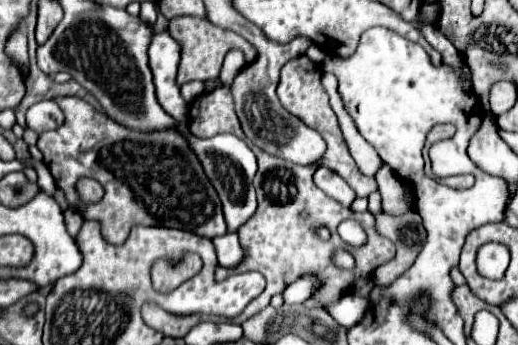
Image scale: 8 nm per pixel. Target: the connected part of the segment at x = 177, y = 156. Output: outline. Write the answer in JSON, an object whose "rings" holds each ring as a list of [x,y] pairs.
{"rings":[[[58,96],[54,102],[64,112],[64,124],[40,134],[38,148],[72,208],[80,208],[74,190],[78,178],[88,176],[104,186],[104,198],[82,210],[84,218],[100,224],[104,240],[124,242],[134,224],[184,228],[210,240],[226,234],[220,198],[178,132],[134,132],[74,96]]]}

